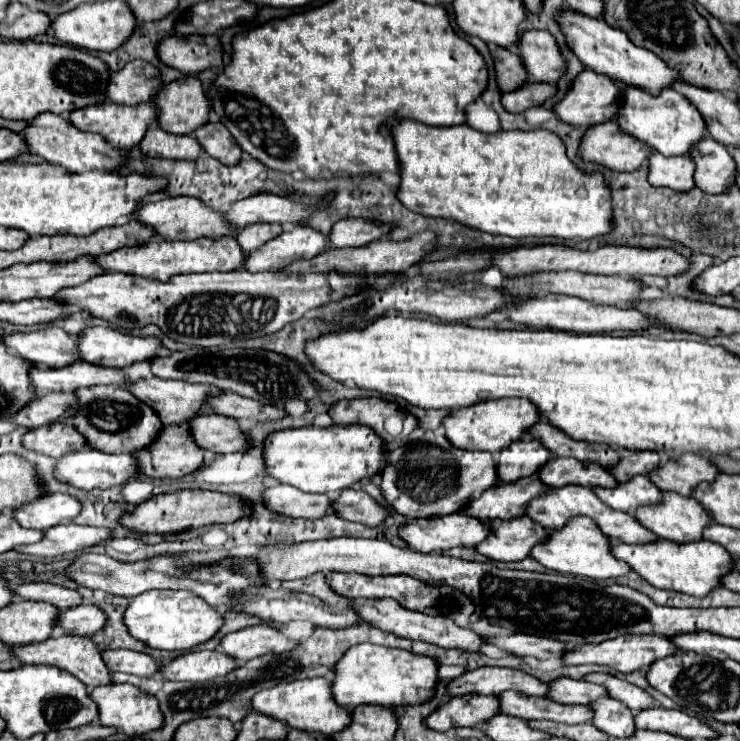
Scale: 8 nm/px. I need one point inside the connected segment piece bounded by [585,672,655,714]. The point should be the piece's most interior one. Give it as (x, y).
(637, 699)

